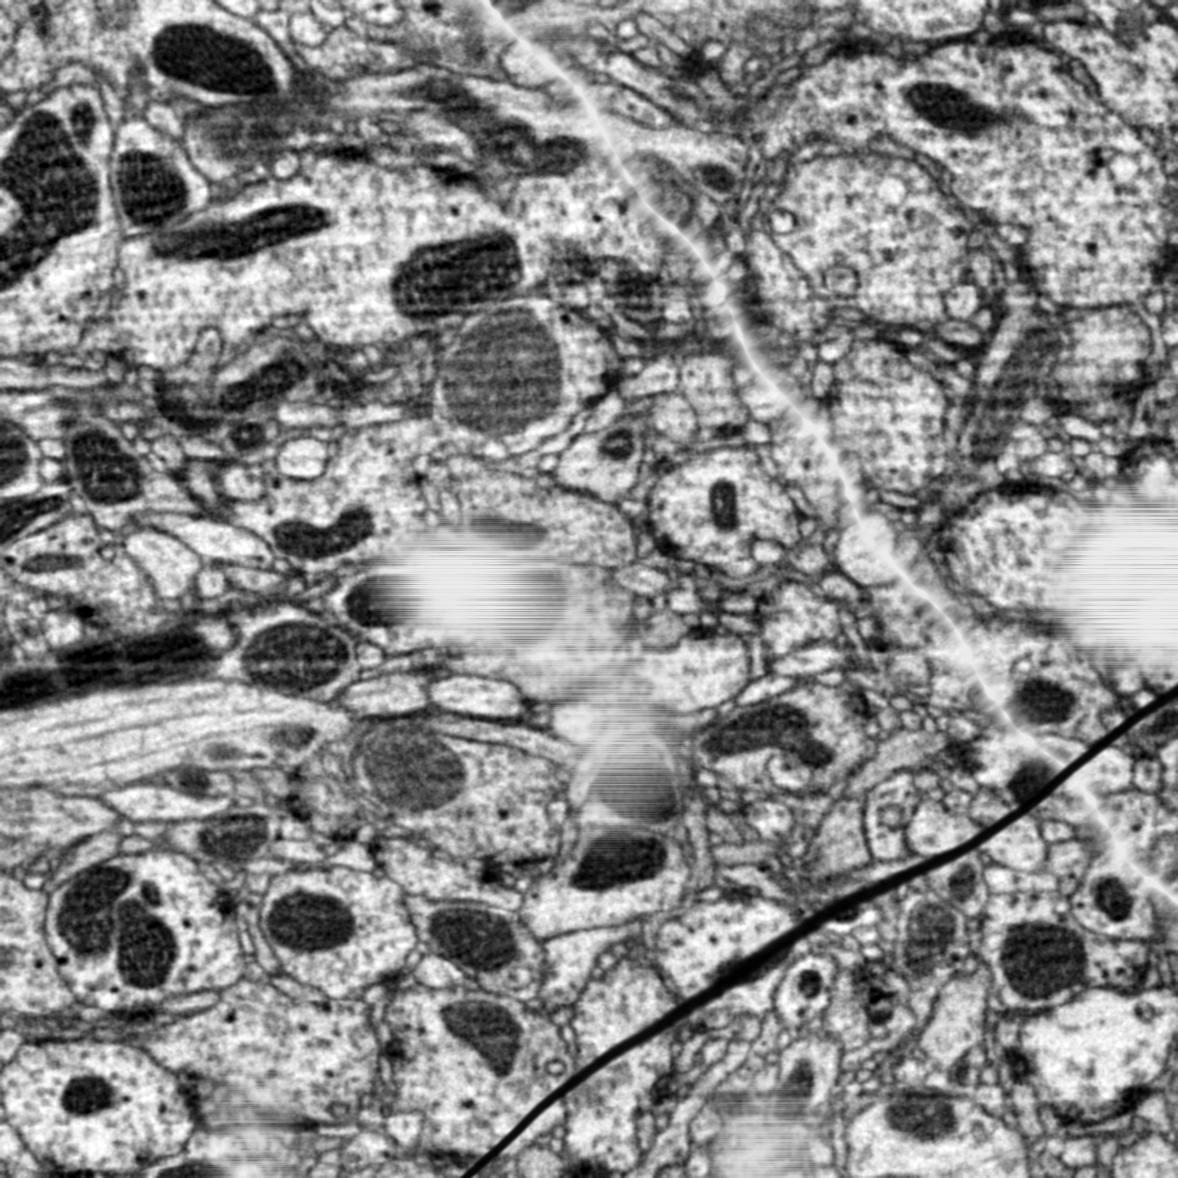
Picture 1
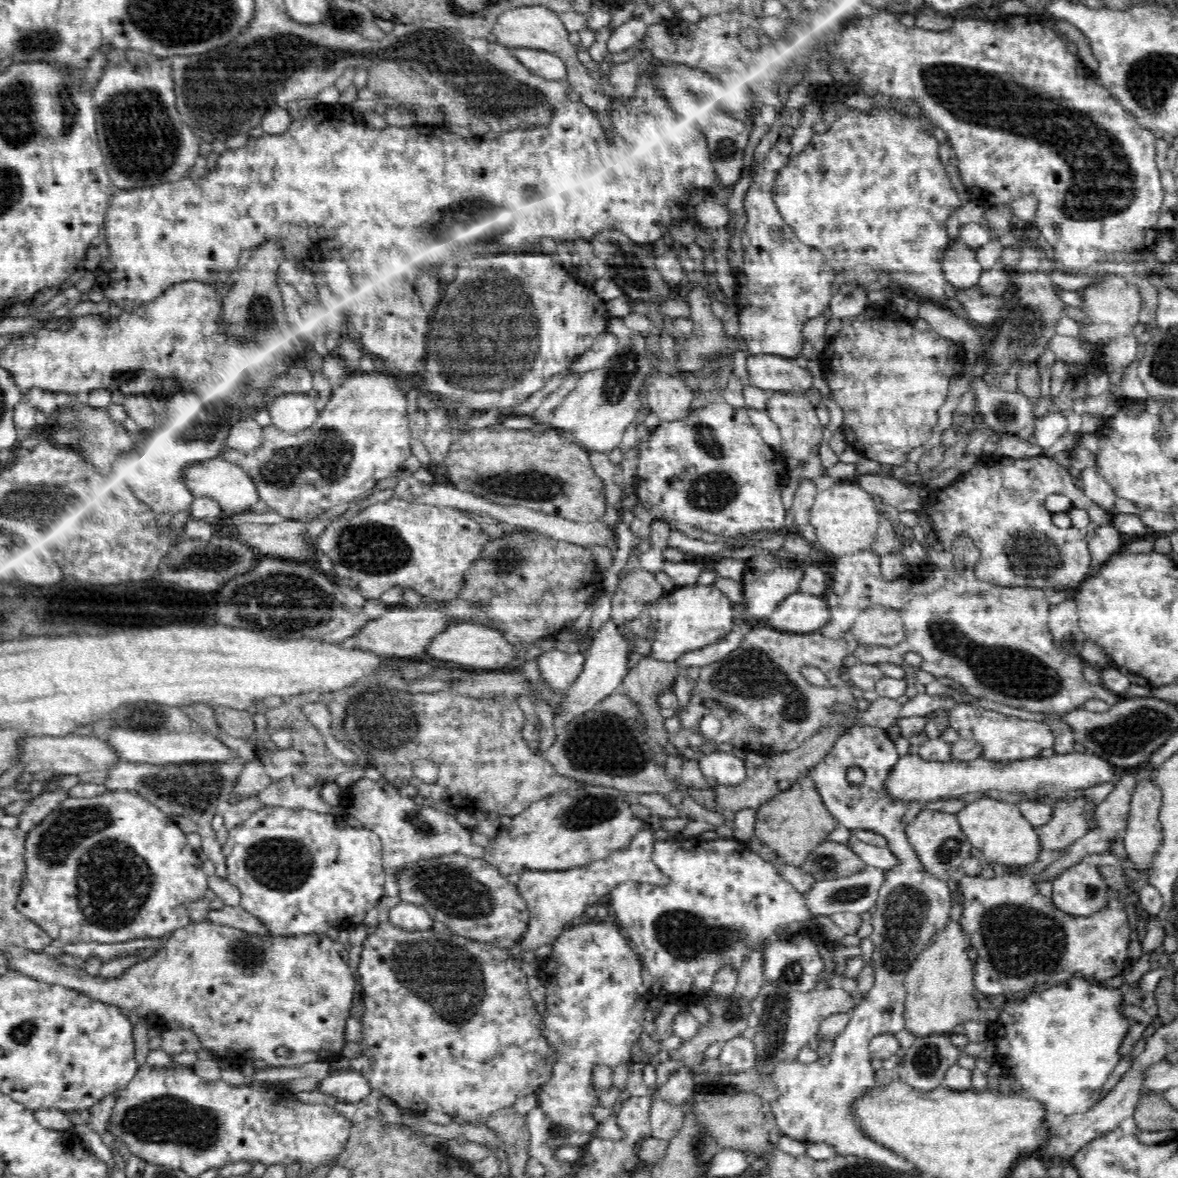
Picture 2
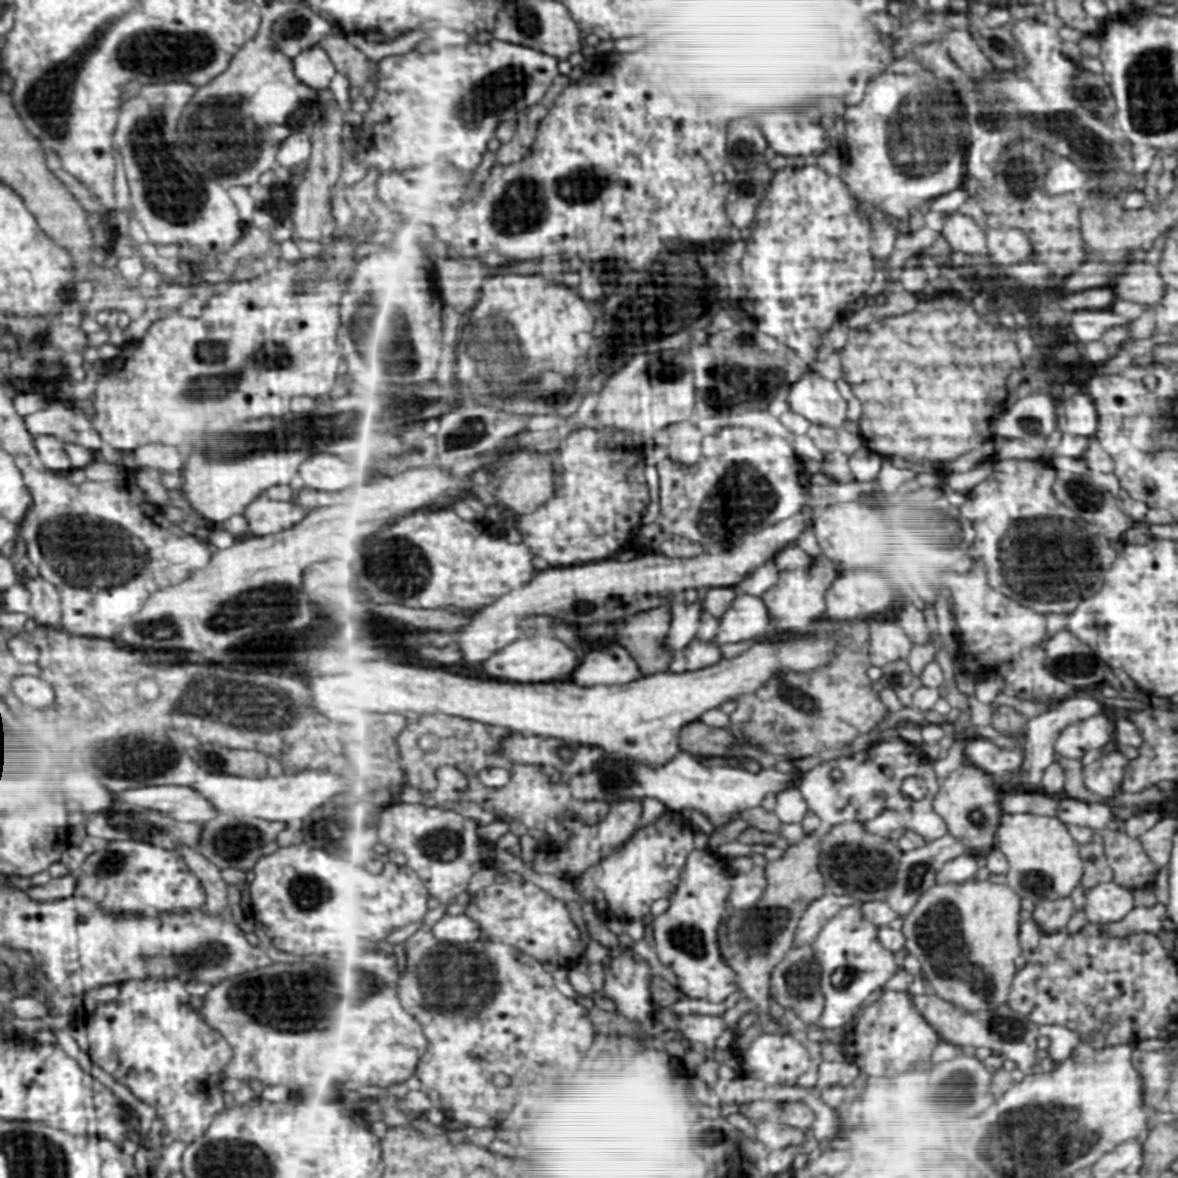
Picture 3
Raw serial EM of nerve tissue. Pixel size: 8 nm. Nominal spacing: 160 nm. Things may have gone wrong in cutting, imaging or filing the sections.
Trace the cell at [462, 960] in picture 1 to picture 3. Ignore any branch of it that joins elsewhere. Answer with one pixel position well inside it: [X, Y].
[518, 915]

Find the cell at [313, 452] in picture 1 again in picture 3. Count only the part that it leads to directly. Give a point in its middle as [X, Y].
[325, 473]

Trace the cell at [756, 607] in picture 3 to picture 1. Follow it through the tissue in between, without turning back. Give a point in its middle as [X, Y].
[704, 670]

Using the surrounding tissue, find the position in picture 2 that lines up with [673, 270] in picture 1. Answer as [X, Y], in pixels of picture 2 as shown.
[663, 236]

